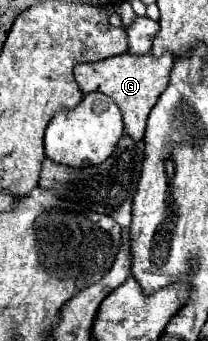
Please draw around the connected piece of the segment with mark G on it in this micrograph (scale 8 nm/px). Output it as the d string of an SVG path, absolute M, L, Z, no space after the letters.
M120 54L112 56L100 62L90 62L90 64L76 64L74 68L74 78L76 84L80 86L82 96L88 96L92 92L102 92L110 96L116 106L122 112L124 118L124 132L132 136L132 140L142 140L144 130L146 130L146 118L150 110L154 108L158 96L166 90L168 80L170 80L170 70L174 66L174 56L164 54L160 58L154 58L152 54L142 54L142 56L132 56L132 54Z

